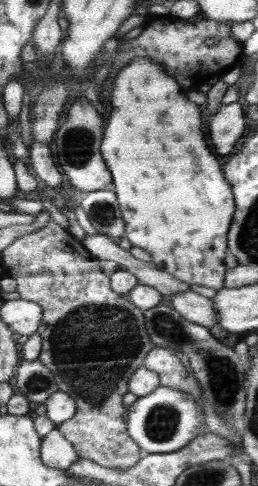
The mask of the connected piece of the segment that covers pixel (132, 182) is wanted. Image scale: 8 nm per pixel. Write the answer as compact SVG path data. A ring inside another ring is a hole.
M137 57L128 67L123 68L122 71L115 76L113 90L111 90L111 98L106 105L109 109L105 121L104 136L100 144L100 153L105 159L105 164L109 172L112 174L112 183L114 184L116 200L121 209L123 220L125 221L126 234L124 237L130 240L132 246L138 246L149 252L153 258L151 262L153 262L157 268L177 278L177 280L186 282L190 285L198 284L206 286L216 291L223 288L223 280L226 279L225 272L227 272L224 263L224 258L228 253L226 234L233 220L235 200L233 199L231 186L229 186L227 179L223 178L224 172L221 172L221 164L217 162L215 154L207 148L207 142L205 142L205 136L203 136L203 130L201 130L201 110L199 110L199 106L193 104L193 102L189 102L187 96L181 94L179 84L177 84L173 76L169 76L169 73L165 72L164 68L161 68L159 64L155 64L153 60L149 60L149 57Z

